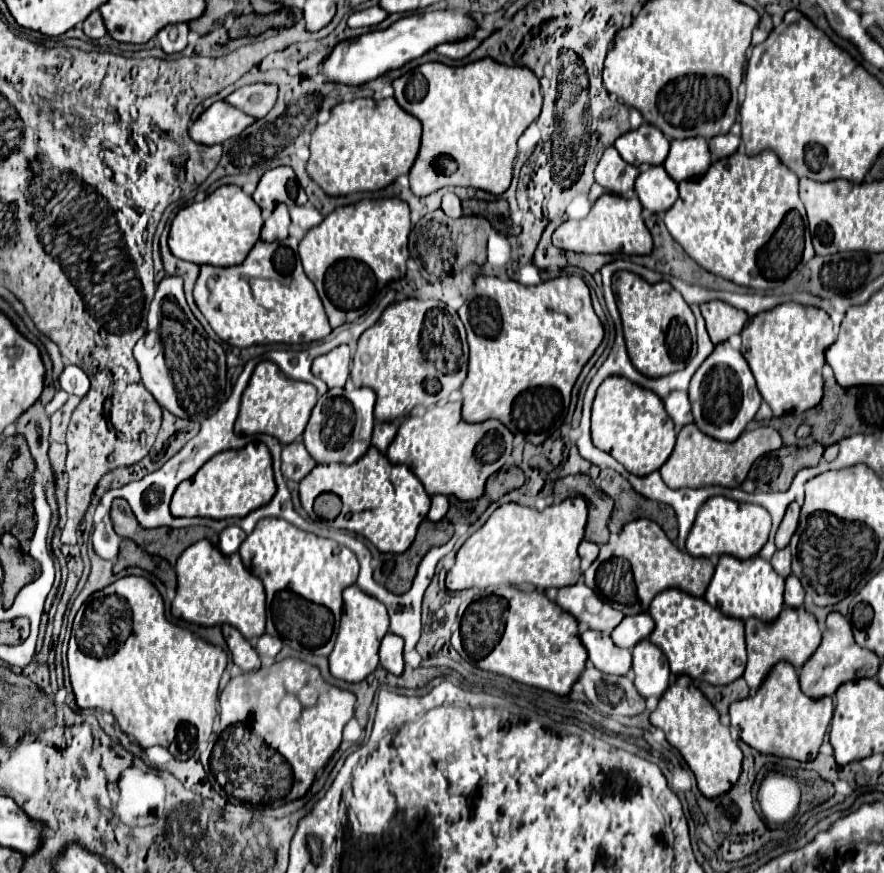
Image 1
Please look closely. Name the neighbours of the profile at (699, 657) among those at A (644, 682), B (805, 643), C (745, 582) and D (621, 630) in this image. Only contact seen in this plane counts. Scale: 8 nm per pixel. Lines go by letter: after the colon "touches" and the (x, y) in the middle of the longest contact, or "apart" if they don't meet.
A: touches (662, 652)
B: touches (745, 649)
C: touches (721, 612)
D: touches (654, 623)

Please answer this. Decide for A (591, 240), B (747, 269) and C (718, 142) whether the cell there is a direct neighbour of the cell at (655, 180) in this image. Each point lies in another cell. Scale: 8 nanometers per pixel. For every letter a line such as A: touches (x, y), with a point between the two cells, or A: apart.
A: touches (639, 201)
B: touches (674, 201)
C: apart

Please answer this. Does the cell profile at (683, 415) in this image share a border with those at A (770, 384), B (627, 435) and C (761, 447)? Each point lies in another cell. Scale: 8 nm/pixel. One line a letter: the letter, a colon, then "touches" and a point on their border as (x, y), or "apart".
A: apart
B: touches (669, 416)
C: touches (684, 426)

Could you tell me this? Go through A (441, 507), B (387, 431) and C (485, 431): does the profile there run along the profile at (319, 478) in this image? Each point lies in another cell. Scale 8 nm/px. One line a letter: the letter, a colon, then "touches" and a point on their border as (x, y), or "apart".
A: touches (429, 507)
B: touches (378, 449)
C: touches (410, 470)

